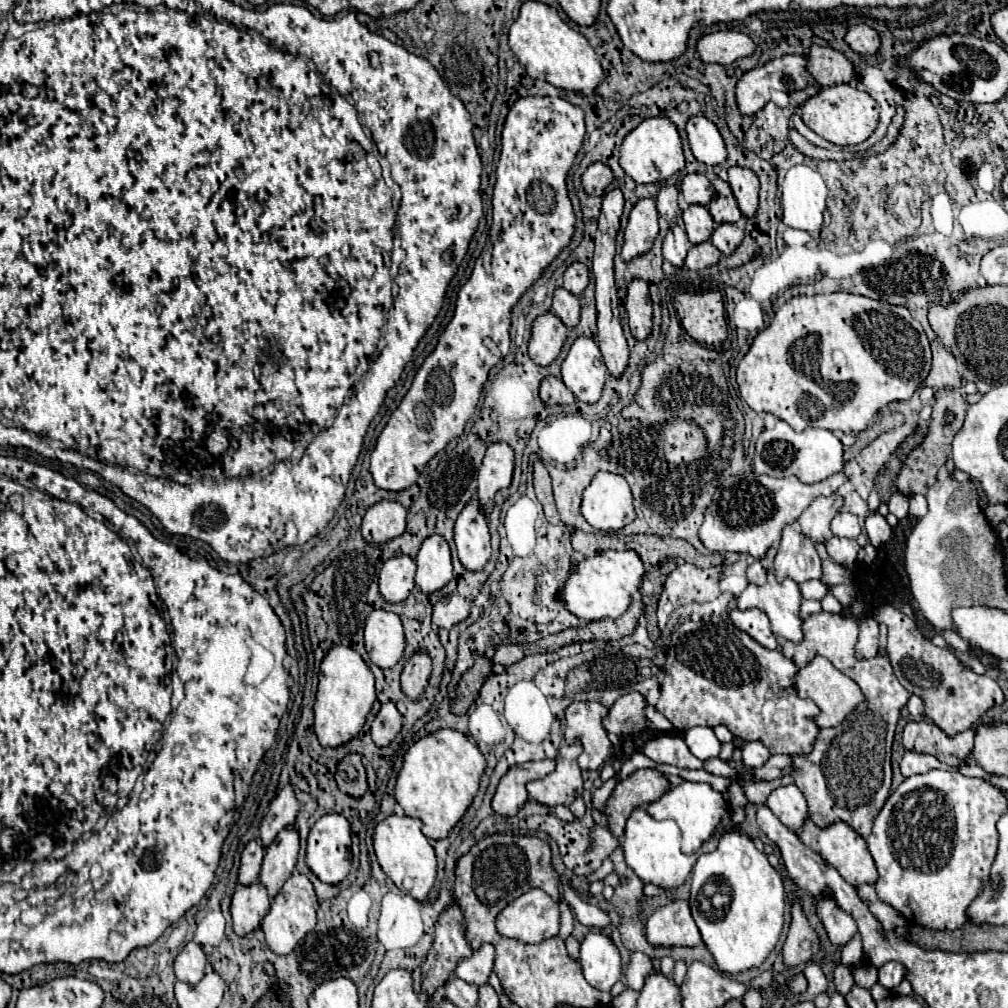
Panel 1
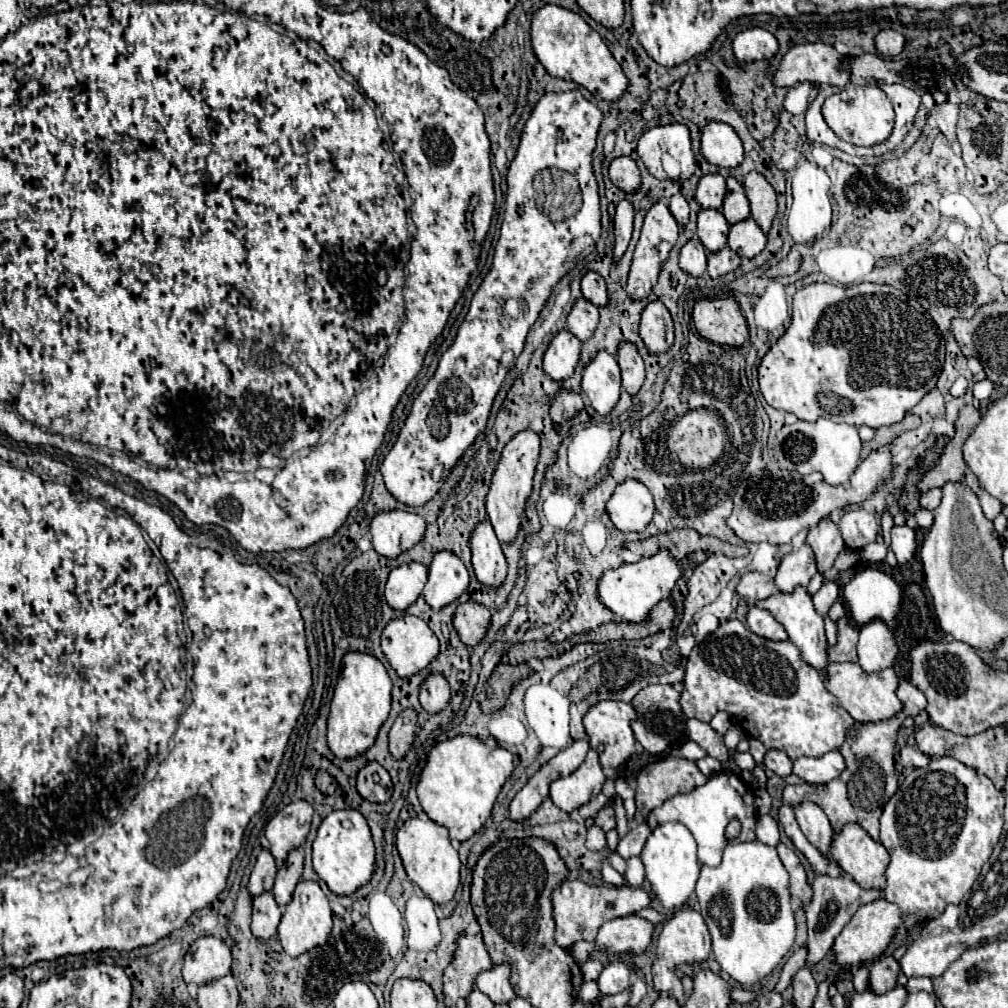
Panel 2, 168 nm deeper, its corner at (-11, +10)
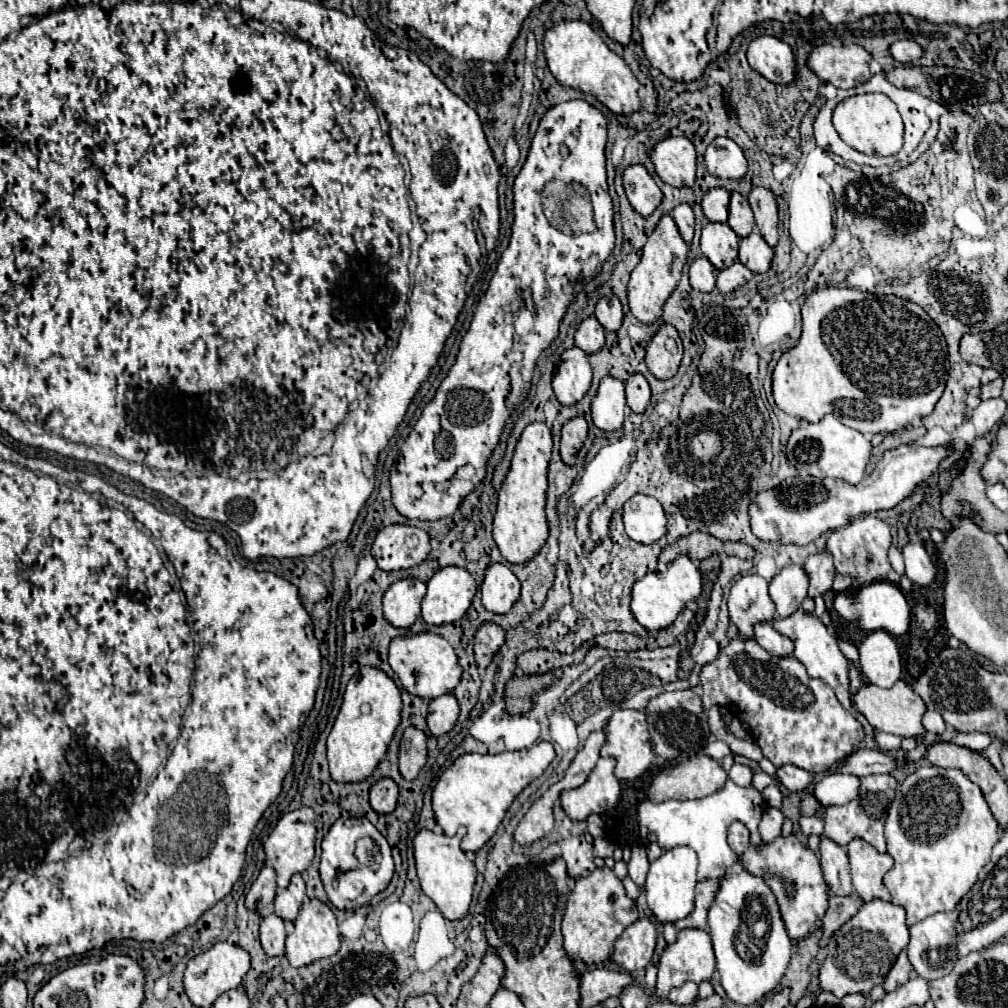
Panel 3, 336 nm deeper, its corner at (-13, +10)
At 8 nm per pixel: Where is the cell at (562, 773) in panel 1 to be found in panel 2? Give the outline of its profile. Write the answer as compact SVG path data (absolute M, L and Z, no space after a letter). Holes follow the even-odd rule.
M591 750L585 762L569 776L551 784L551 800L565 812L573 812L595 798L605 784L605 774L599 764L599 752Z

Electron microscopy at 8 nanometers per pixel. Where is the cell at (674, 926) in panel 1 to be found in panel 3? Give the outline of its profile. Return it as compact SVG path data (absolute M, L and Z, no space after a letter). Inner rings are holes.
M691 928L679 930L677 940L673 944L667 944L663 954L659 956L657 986L655 986L653 994L659 1000L667 1000L667 990L673 990L675 986L681 986L687 980L697 982L697 984L701 980L709 980L713 970L715 970L715 954L713 954L713 946L711 946L711 936L705 930L691 930Z

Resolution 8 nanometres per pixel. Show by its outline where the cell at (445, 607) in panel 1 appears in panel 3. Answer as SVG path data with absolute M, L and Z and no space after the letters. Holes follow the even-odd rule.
M485 622L477 628L473 650L475 650L475 660L479 670L485 670L485 666L489 664L491 656L499 650L503 640L505 640L505 632L495 622Z

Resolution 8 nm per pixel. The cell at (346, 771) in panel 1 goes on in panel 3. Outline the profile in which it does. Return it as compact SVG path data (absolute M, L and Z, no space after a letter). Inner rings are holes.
M381 778L369 788L369 802L371 808L379 814L389 814L395 810L397 804L397 784L391 778Z

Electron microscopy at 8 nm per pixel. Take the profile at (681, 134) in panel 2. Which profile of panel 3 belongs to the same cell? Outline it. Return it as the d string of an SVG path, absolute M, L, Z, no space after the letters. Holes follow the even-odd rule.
M671 136L665 140L659 140L653 148L651 148L651 162L655 164L655 172L657 176L671 186L693 186L695 182L695 146L689 138L685 136Z

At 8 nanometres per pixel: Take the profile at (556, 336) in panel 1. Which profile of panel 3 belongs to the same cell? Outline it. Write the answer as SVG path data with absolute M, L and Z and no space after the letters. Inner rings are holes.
M577 346L565 350L559 356L553 372L553 390L561 404L575 404L591 386L589 354L583 354Z

